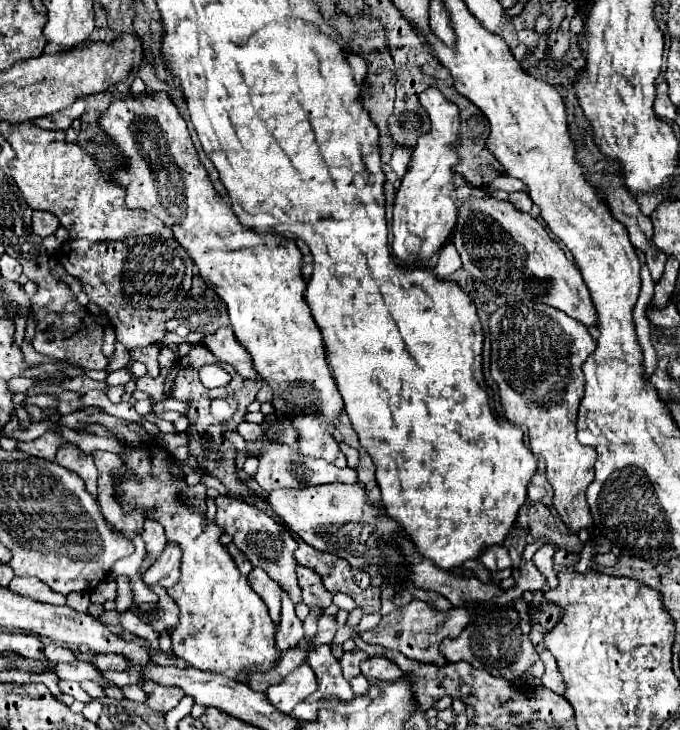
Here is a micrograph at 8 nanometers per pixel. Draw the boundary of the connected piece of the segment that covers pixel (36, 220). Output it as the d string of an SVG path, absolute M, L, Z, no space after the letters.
M33 212L31 228L37 236L45 238L45 236L51 236L59 228L59 220L49 212Z

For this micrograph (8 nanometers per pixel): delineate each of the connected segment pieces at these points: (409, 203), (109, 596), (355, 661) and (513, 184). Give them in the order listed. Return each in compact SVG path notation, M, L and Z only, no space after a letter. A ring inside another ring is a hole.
M427 88L421 94L419 104L431 120L431 132L419 136L413 148L411 166L405 178L401 180L401 188L395 196L393 224L391 224L393 254L407 266L437 254L441 246L449 240L457 220L455 186L451 180L453 180L453 166L459 162L459 156L457 156L459 110L437 88Z
M108 577L99 584L99 586L90 593L90 600L104 604L106 601L114 601L117 596L117 583L114 579Z
M363 650L345 652L343 658L339 660L339 664L341 664L341 668L343 668L343 676L345 676L347 680L359 676L359 664L361 664L365 658L369 658L369 656L367 656Z
M500 176L493 180L493 182L488 186L488 191L494 190L504 190L506 192L513 193L516 191L527 192L527 187L523 182L516 178L511 178L509 176Z

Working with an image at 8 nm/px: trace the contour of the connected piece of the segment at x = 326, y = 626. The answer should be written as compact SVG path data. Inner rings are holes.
M321 616L317 620L317 634L311 638L311 646L317 646L317 644L331 644L331 638L335 636L337 632L337 622L333 616Z

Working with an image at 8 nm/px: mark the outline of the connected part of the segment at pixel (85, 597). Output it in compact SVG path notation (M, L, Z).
M73 592L67 596L67 604L71 608L77 608L79 612L87 612L89 608L89 594L87 592Z

